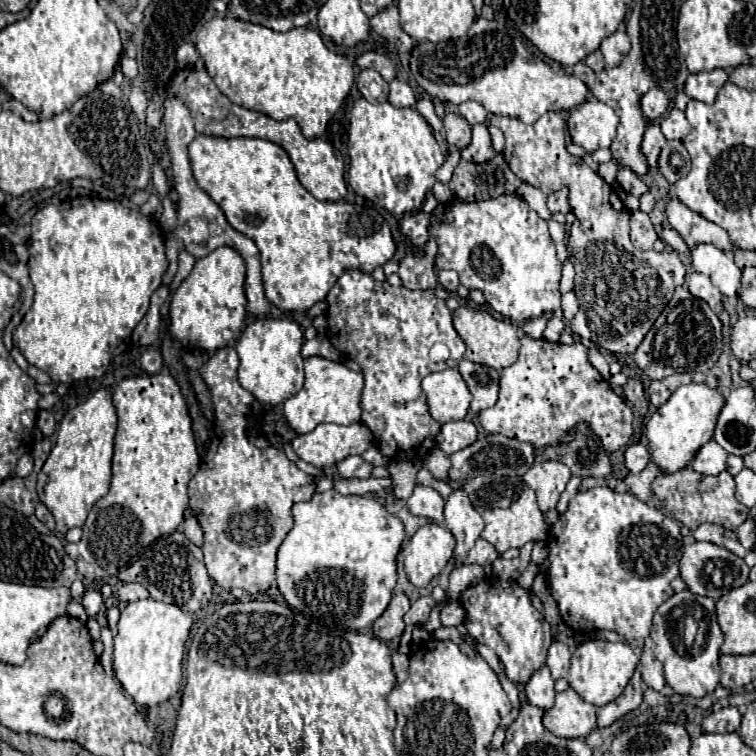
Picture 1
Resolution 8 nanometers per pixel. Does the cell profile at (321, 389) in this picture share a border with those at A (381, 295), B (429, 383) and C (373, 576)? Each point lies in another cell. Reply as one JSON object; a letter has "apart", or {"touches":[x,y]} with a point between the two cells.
{"A":{"touches":[361,395]},"B":"apart","C":"apart"}

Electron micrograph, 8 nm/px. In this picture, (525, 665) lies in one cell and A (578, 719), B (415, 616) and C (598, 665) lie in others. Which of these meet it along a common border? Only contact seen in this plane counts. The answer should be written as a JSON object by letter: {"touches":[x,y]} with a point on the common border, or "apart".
{"A":"apart","B":"apart","C":"apart"}

